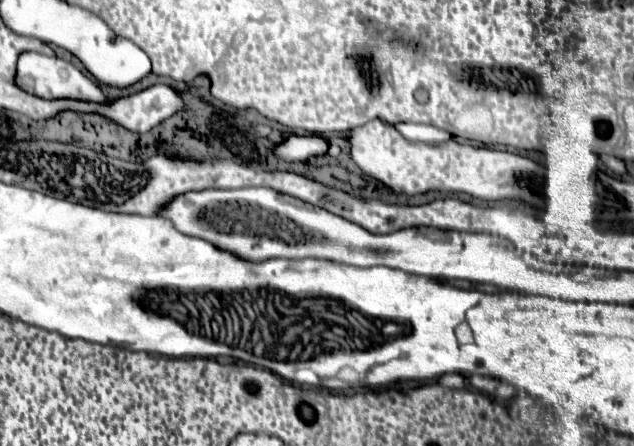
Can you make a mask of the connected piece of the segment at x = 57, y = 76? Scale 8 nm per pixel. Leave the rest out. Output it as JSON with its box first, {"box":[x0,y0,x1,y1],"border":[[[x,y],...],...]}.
{"box":[17,52,107,104],"border":[[[23,52],[19,56],[17,66],[17,86],[33,96],[41,96],[43,100],[57,100],[57,98],[75,98],[75,100],[87,100],[97,104],[107,104],[107,96],[101,92],[101,88],[87,78],[83,72],[79,72],[71,62],[61,60],[57,56],[43,56],[39,52]]]}

